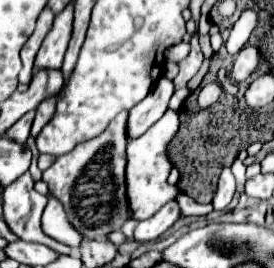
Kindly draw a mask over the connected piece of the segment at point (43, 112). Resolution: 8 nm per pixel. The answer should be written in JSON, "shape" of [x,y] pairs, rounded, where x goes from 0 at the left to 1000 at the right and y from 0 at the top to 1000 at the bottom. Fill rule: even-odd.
{"shape":[[[172,362],[164,377],[150,377],[150,392],[135,392],[128,407],[128,444],[120,444],[120,474],[113,474],[113,504],[135,511],[135,496],[150,489],[150,474],[179,451],[179,437],[193,429],[193,407],[201,407],[201,362]]]}

